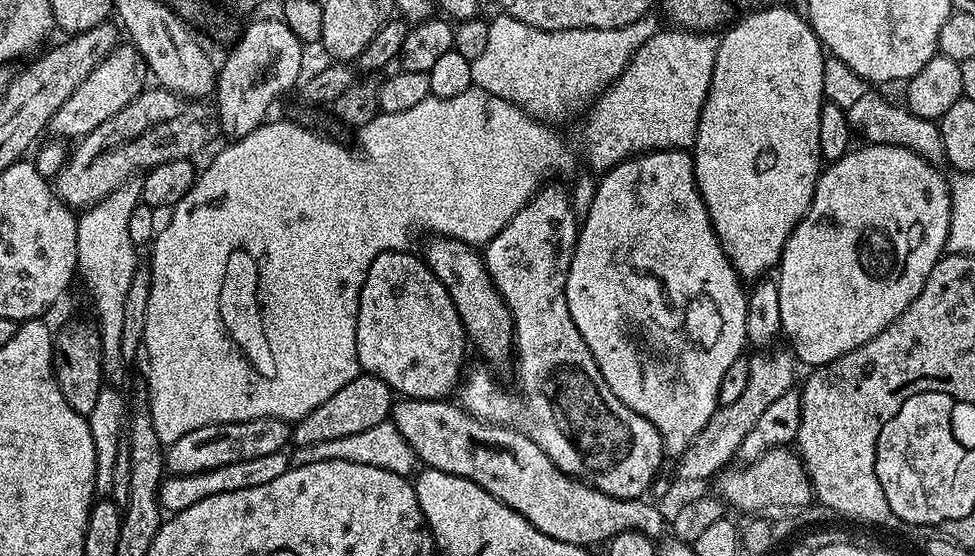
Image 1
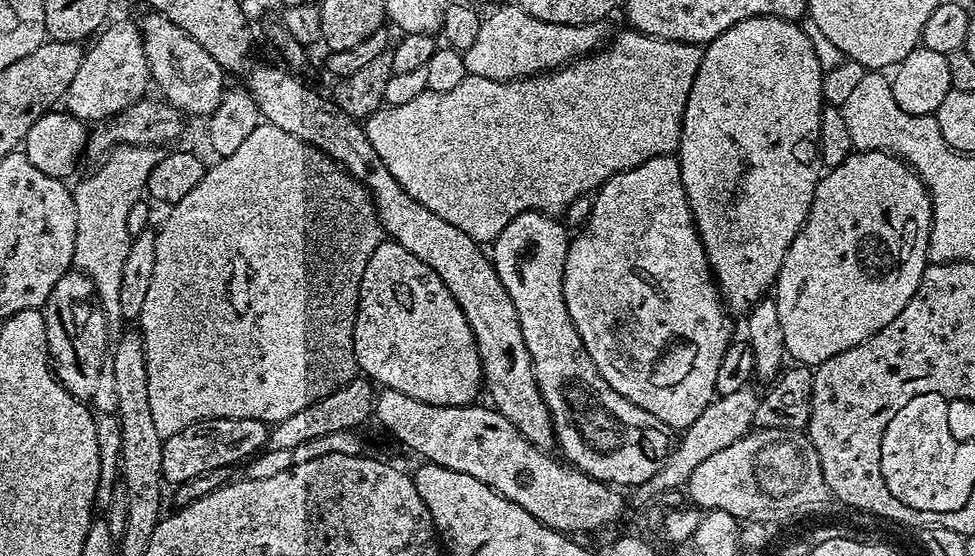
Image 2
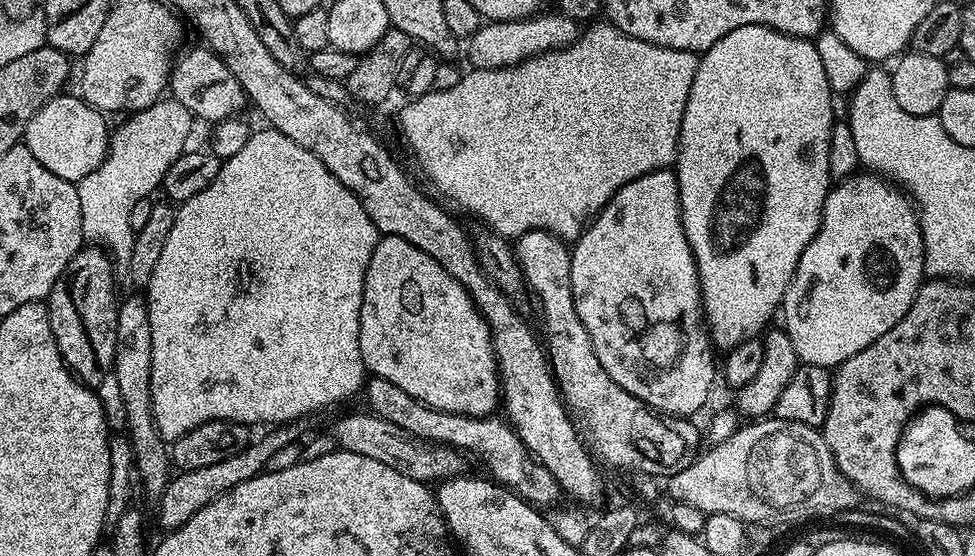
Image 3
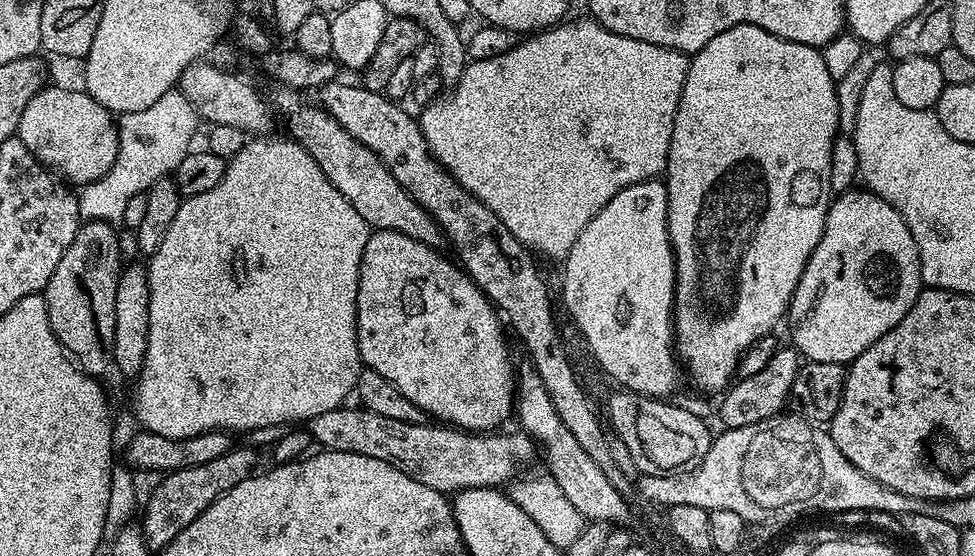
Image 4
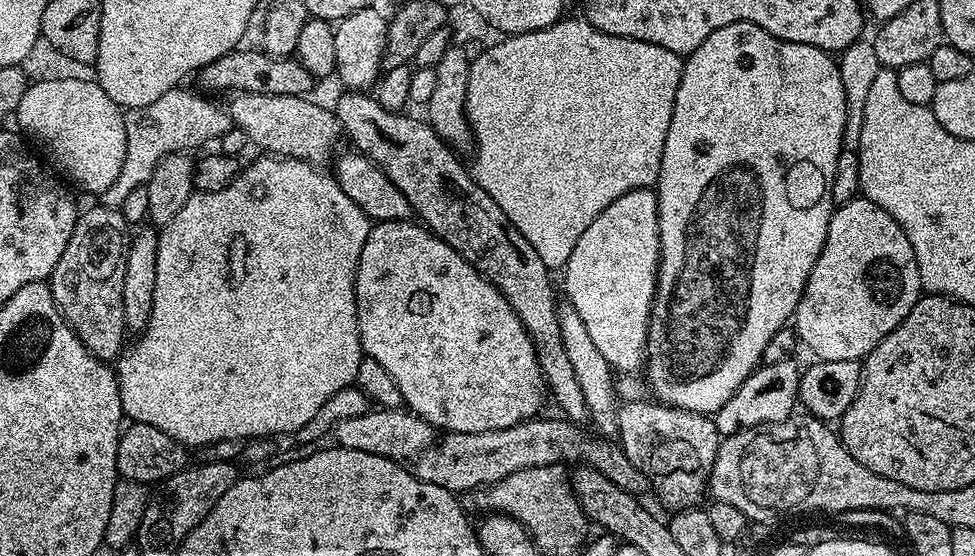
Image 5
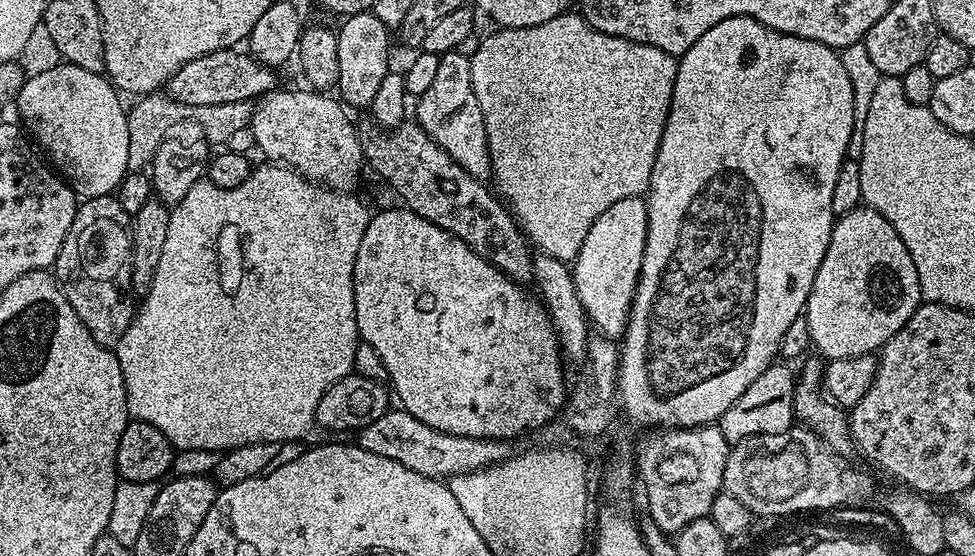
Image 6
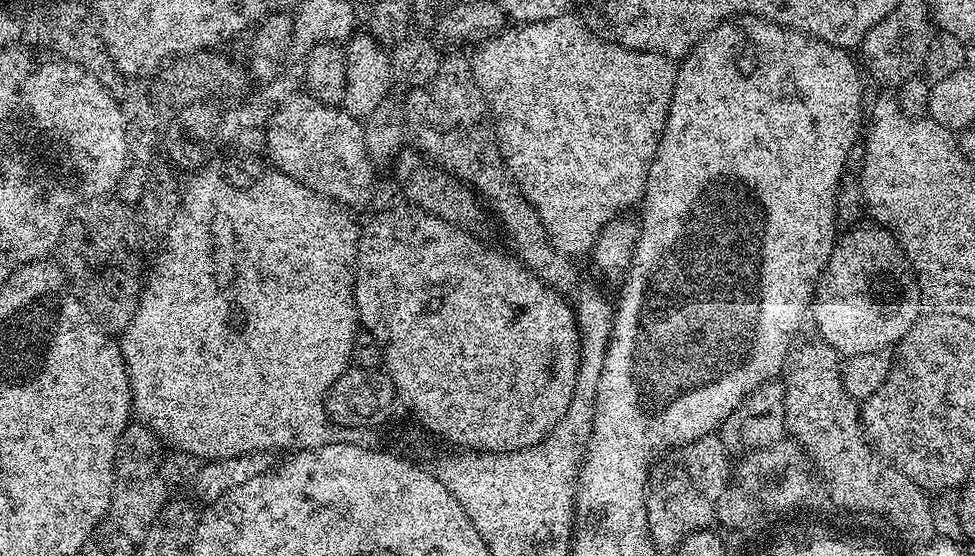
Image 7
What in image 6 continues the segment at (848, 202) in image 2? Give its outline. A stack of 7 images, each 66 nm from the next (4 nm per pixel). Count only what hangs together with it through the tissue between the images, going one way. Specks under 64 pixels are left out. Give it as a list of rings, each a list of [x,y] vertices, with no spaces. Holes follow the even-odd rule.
[[[861,206],[833,223],[826,258],[814,274],[814,286],[802,315],[809,324],[811,347],[830,361],[879,353],[921,303],[918,270],[914,270],[906,242],[898,238],[898,230],[882,214]]]

